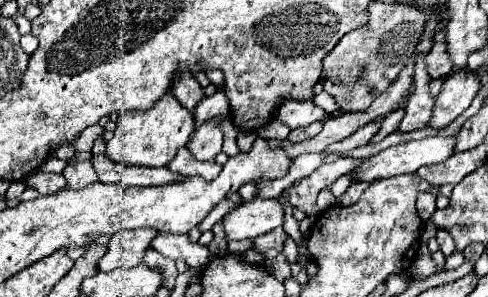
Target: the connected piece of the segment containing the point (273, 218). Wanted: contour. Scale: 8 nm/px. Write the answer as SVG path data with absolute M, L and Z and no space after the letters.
M252 200L224 218L228 240L258 238L284 224L284 208L278 200Z

